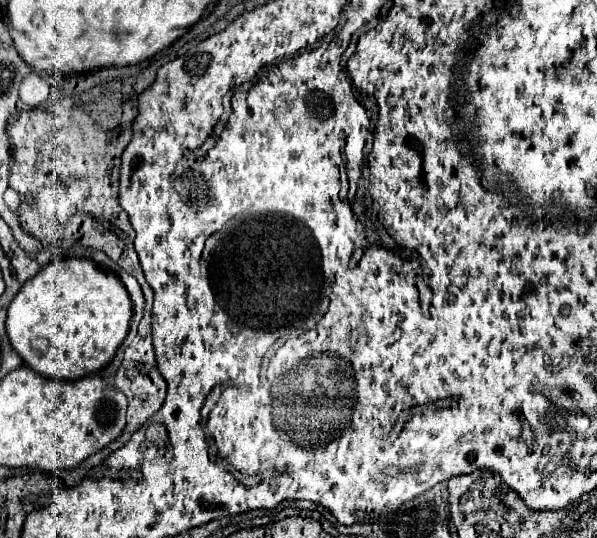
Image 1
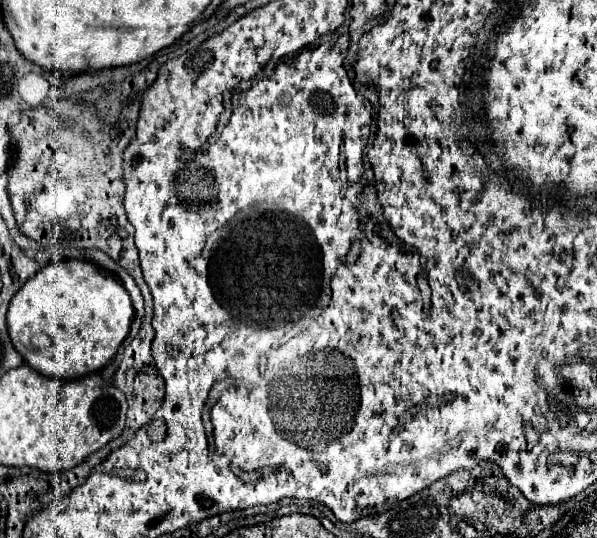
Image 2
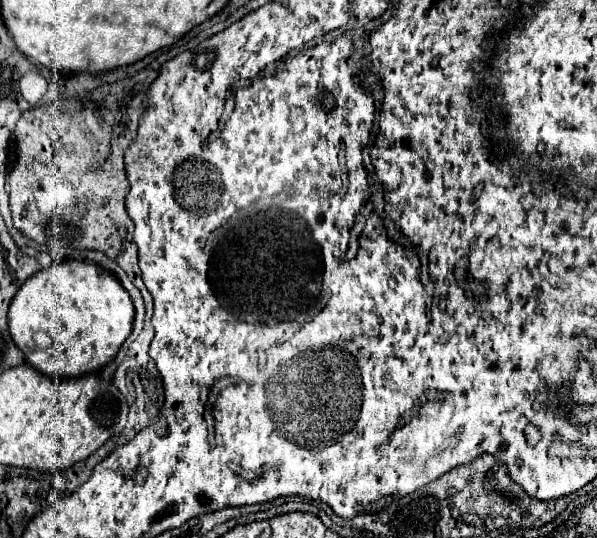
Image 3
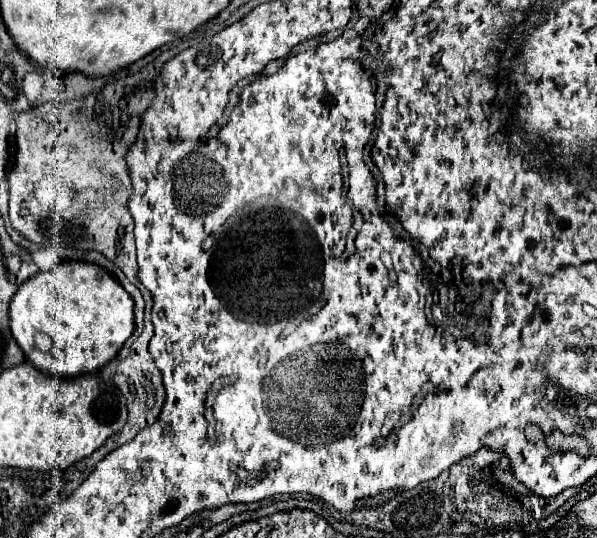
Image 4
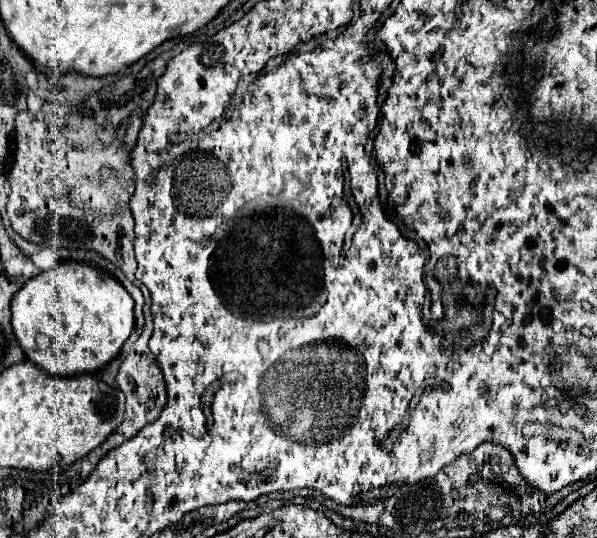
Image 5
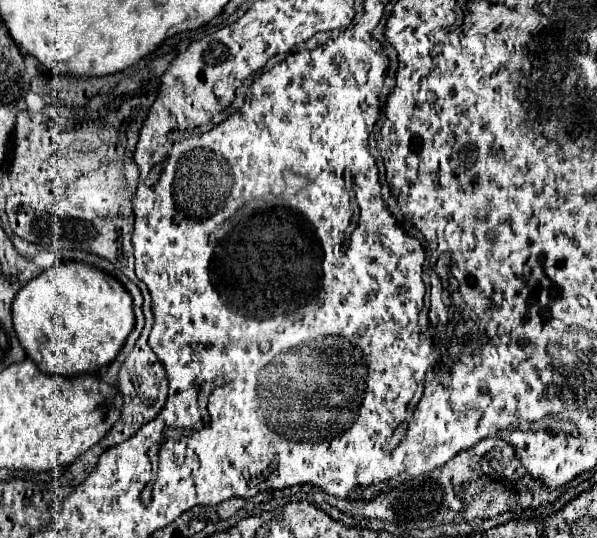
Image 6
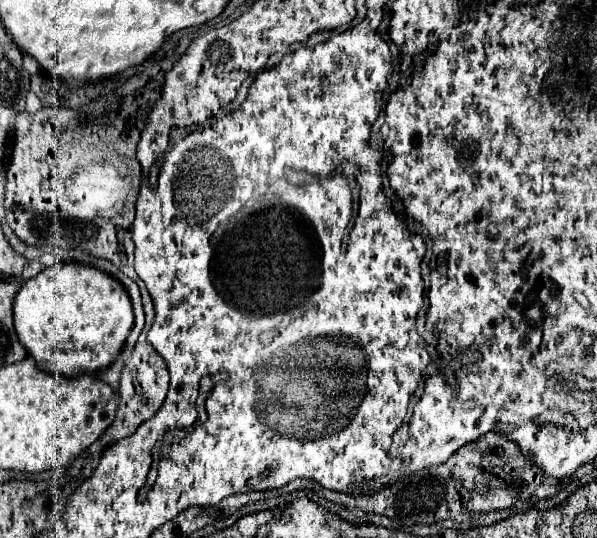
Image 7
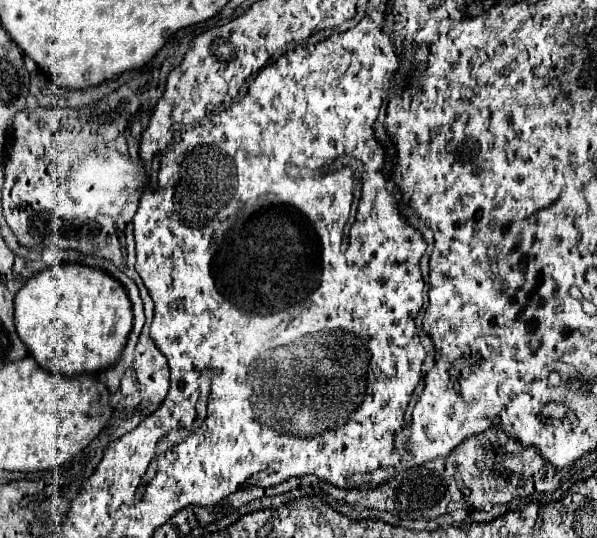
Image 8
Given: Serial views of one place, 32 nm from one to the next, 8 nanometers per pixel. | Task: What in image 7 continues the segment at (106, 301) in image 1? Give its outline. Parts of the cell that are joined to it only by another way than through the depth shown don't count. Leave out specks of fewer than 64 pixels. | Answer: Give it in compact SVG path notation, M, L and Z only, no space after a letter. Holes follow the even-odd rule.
M76 262L42 270L14 298L14 328L20 342L40 370L62 376L108 368L122 352L132 326L134 314L126 288L110 274Z

